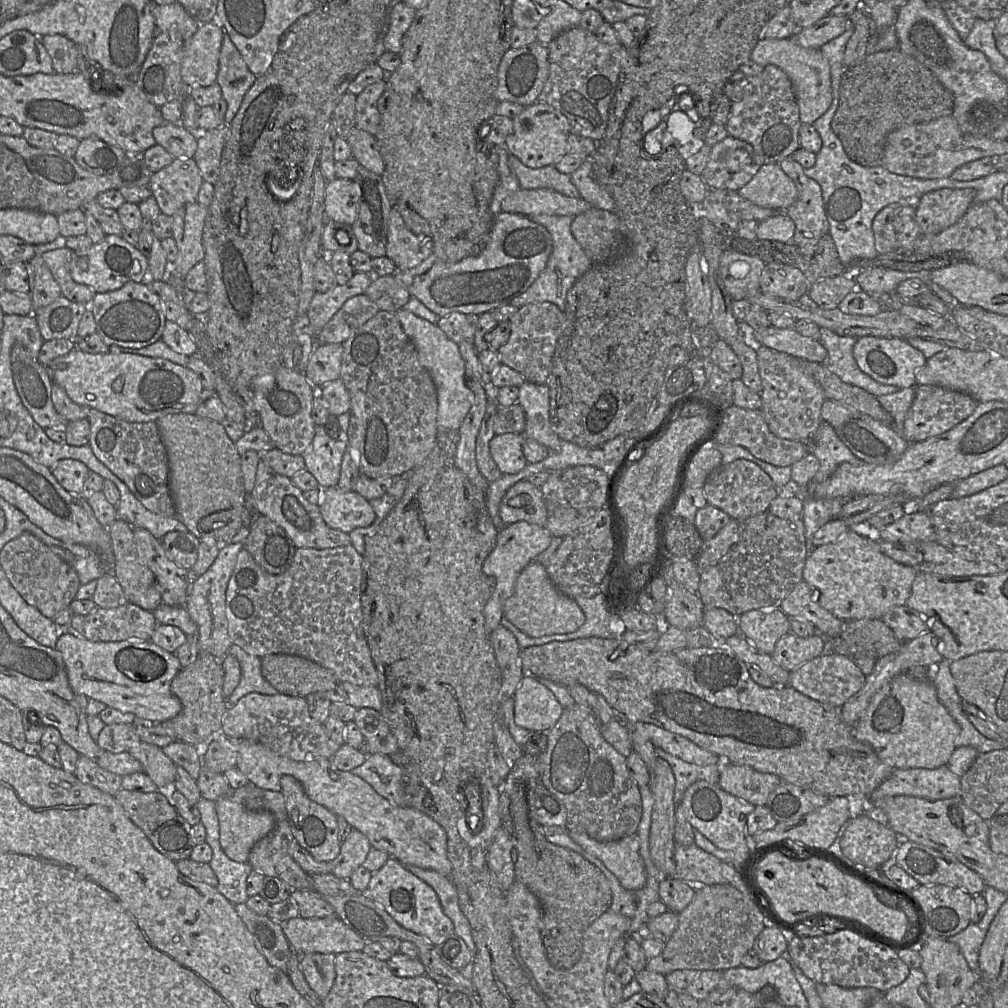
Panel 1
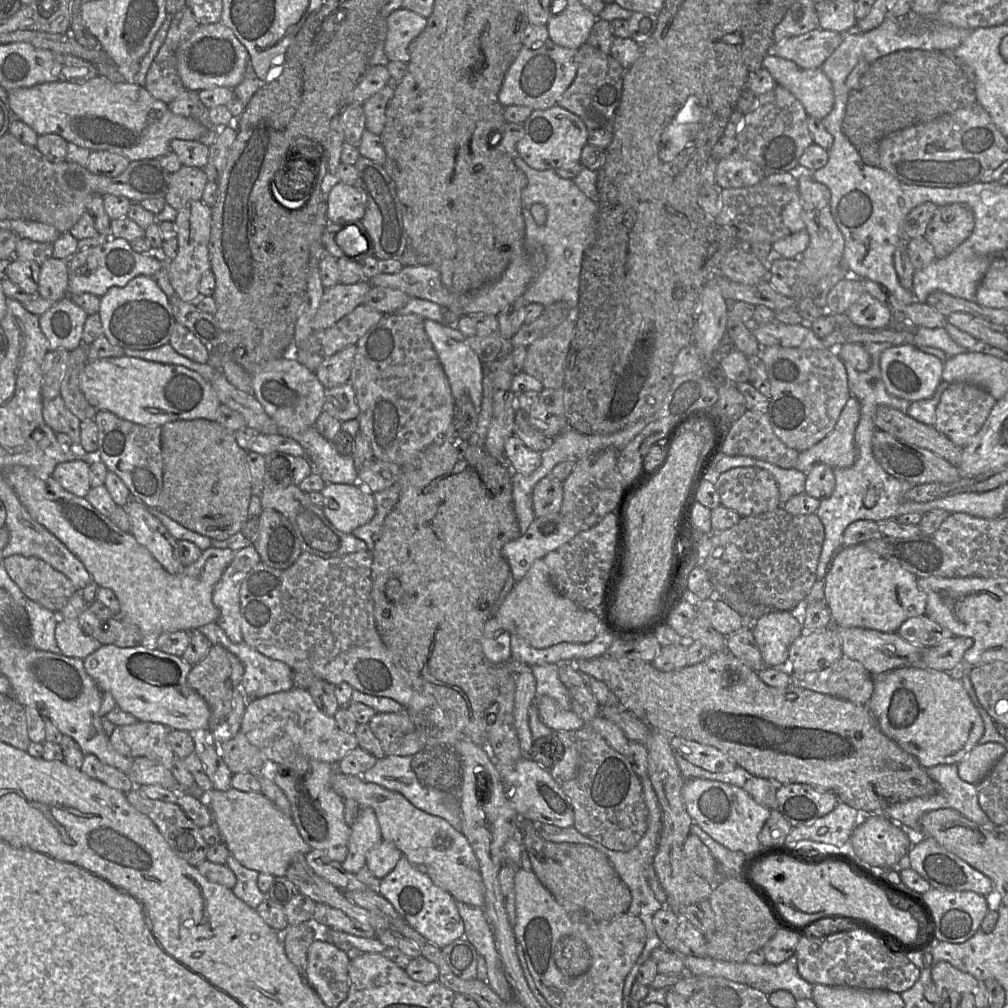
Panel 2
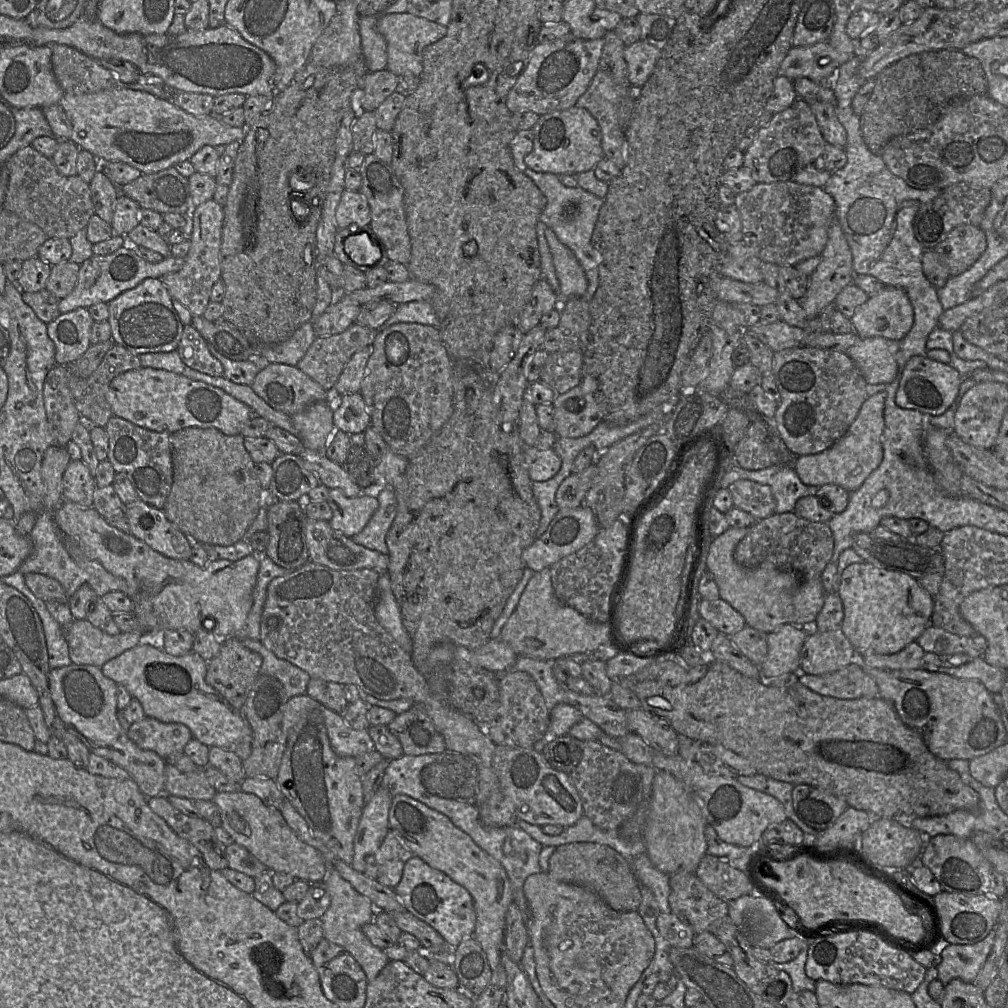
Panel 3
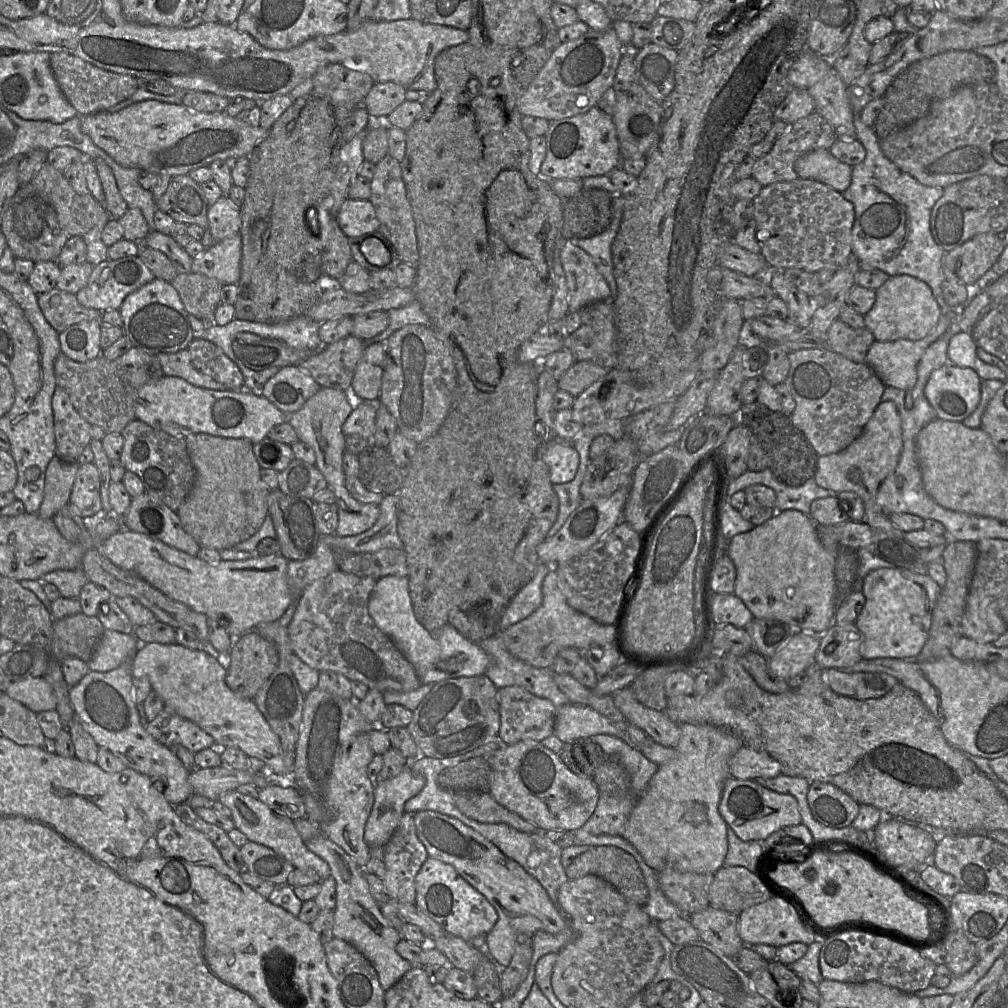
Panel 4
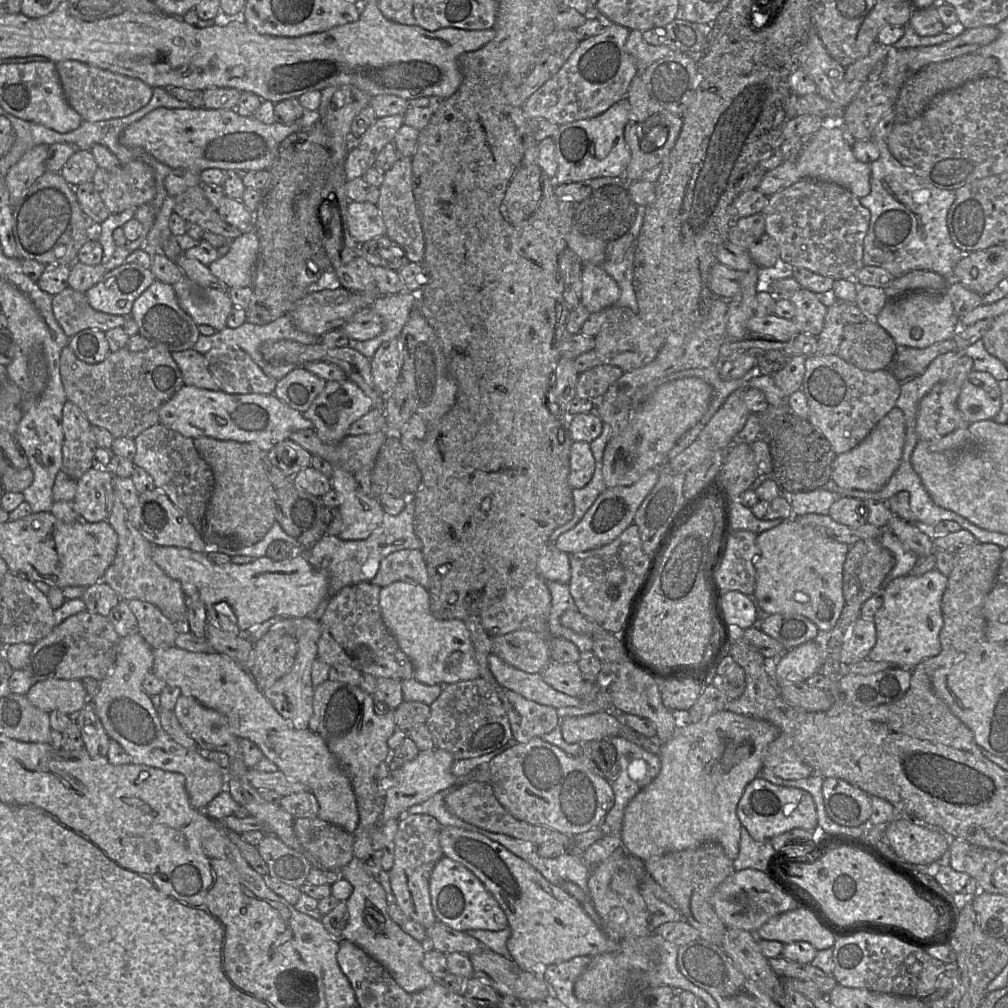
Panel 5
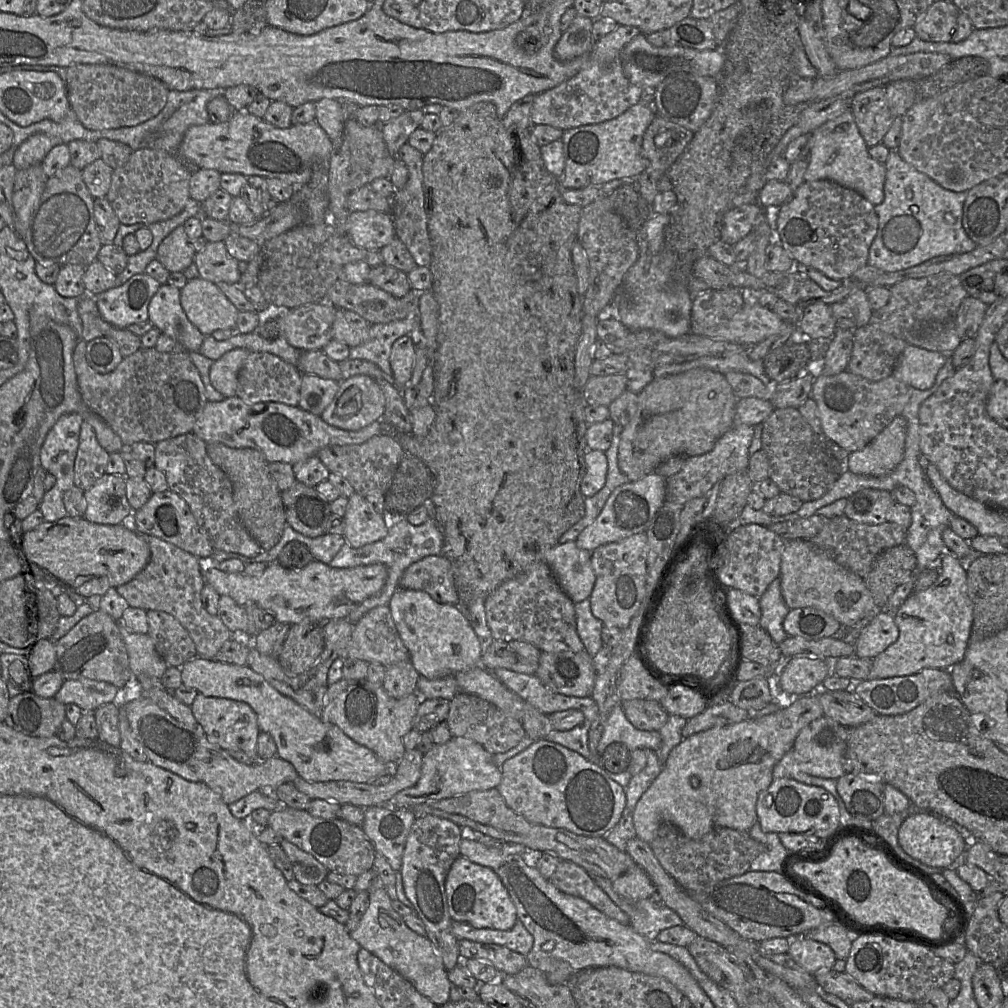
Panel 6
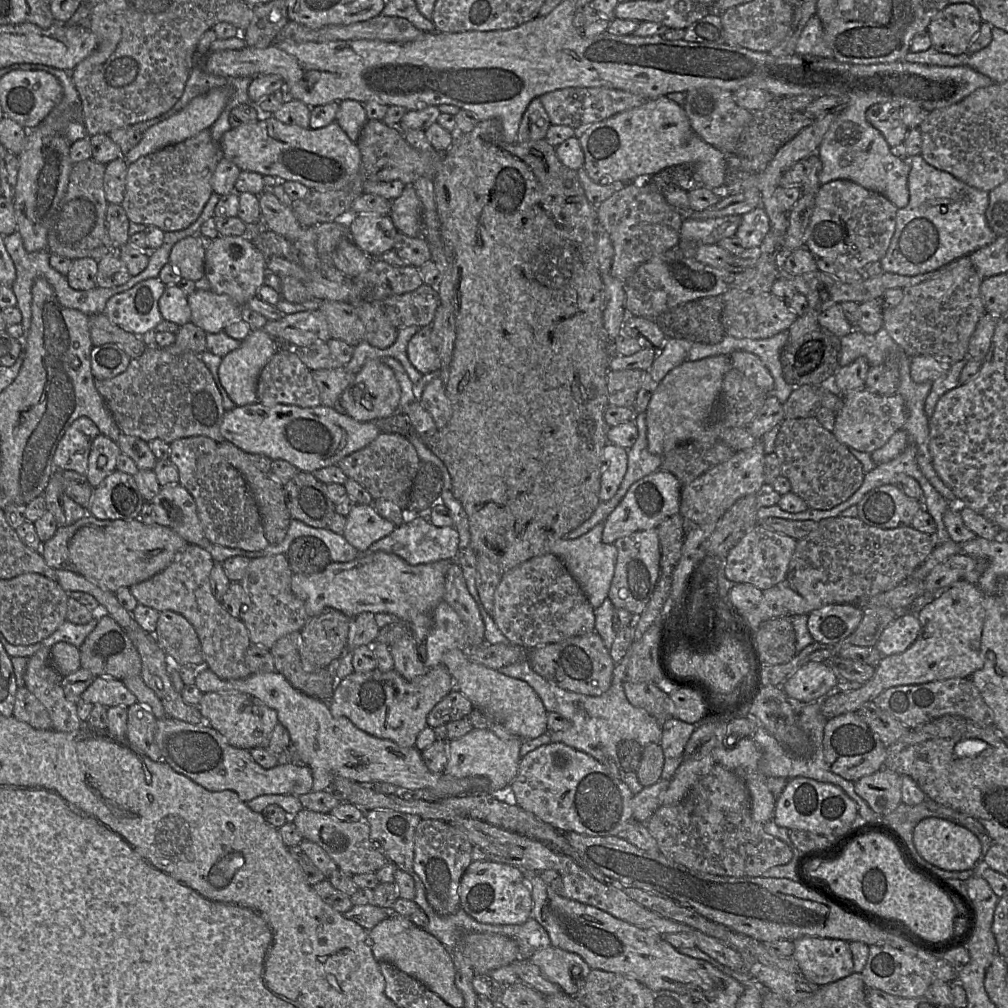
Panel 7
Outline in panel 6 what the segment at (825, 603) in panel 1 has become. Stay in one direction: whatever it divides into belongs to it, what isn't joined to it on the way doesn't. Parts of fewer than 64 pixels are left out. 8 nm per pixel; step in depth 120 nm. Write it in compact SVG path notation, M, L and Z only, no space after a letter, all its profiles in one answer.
M953 554L943 556L936 582L924 590L913 591L896 611L894 621L899 630L898 639L872 659L867 679L909 676L926 668L949 670L964 659L973 624L973 603L967 592L966 570L966 562L961 563Z

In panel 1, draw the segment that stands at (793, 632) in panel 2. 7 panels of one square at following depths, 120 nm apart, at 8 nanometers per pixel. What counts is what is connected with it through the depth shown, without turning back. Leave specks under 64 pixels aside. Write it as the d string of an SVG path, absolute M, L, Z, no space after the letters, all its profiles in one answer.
M779 607L750 610L737 620L739 633L768 655L773 653L777 641L790 632L790 618Z

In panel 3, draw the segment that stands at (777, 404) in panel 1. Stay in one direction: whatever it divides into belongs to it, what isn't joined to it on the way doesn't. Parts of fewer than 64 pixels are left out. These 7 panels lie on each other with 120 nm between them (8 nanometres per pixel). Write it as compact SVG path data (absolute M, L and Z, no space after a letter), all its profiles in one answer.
M814 347L778 351L774 353L772 374L780 392L780 402L773 419L787 448L796 456L818 454L833 446L846 434L868 398L868 383L846 352Z

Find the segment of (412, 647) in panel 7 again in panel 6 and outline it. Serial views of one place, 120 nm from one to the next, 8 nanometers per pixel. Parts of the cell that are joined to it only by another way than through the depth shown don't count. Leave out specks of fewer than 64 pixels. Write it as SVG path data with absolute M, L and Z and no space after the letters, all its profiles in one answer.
M411 660L402 661L386 667L382 686L389 696L400 699L415 692L419 677Z

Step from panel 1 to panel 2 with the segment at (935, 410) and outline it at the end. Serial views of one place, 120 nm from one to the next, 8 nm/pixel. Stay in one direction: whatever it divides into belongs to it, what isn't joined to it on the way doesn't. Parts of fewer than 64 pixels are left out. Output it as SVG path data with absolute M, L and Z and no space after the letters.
M955 382L942 392L936 407L934 428L952 442L965 447L979 432L997 400L984 388L971 383Z

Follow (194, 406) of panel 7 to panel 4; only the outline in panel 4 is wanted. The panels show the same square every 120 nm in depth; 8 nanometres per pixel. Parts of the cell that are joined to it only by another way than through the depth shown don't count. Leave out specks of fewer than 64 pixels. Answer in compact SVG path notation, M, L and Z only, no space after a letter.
M134 347L113 360L99 355L86 362L76 362L60 353L54 362L54 374L57 386L67 392L76 411L89 424L99 426L106 433L118 434L136 419L135 403L139 390L165 375L156 355Z

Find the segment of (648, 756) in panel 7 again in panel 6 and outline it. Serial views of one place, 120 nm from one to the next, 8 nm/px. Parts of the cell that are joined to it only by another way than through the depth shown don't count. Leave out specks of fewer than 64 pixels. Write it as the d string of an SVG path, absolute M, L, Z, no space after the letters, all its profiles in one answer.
M611 743L601 754L603 769L608 773L620 774L629 772L632 776L638 774L647 763L644 749L631 751L623 743Z

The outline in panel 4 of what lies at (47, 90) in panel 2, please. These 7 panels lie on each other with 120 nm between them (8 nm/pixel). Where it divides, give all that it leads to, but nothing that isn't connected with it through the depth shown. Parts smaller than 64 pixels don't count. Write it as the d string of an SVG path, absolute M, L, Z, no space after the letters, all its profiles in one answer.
M150 99L131 104L116 112L102 111L90 115L80 115L80 119L82 131L117 163L156 173L161 177L188 175L190 171L208 167L217 160L248 156L269 131L267 128L251 126L225 112L199 112L183 104Z

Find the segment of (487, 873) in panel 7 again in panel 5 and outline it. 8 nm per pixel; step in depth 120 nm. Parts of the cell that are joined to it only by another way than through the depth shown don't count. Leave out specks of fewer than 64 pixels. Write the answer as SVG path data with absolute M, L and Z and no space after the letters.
M447 857L434 867L429 883L431 905L437 920L457 931L501 931L508 927L505 912L483 883L465 866Z

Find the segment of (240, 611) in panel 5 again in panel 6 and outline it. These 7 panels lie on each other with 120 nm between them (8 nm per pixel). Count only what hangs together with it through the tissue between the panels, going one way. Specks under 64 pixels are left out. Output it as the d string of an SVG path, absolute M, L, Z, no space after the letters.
M315 559L300 569L290 569L283 567L278 562L272 562L268 564L260 576L247 576L243 572L223 572L214 564L206 564L203 568L204 582L212 586L220 596L227 595L242 607L257 605L260 608L271 611L275 616L276 622L290 625L302 621L327 621L329 619L346 618L359 604L380 592L387 577L387 567L382 563L352 568L334 568Z

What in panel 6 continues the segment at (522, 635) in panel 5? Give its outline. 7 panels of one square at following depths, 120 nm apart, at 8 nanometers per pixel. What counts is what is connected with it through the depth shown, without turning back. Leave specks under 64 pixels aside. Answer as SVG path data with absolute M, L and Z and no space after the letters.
M496 640L482 653L480 665L493 671L502 667L513 671L536 674L541 650L521 640Z

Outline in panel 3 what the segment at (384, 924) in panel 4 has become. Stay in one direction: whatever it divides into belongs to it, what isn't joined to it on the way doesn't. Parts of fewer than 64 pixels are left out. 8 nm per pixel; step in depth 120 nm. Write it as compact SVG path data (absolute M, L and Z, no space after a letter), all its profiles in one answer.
M287 799L280 806L279 812L298 838L316 848L322 854L324 859L327 870L325 882L331 898L328 910L321 917L324 938L342 946L348 951L365 971L368 981L373 981L381 970L391 961L383 950L373 945L362 932L362 927L364 925L374 923L378 910L368 898L357 892L348 881L341 877L334 867L336 860L334 853L311 833L304 818Z

